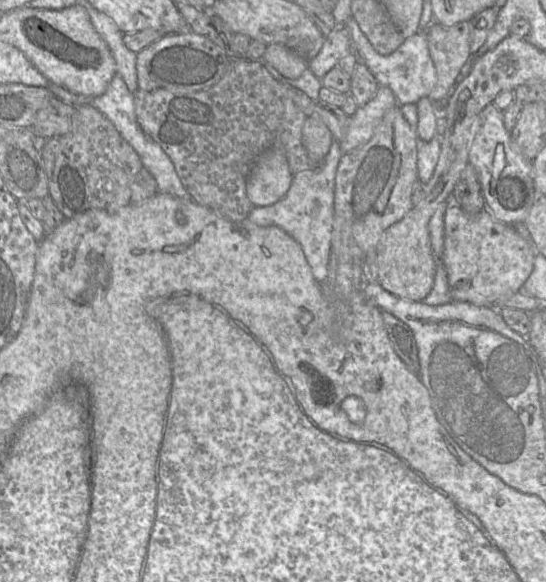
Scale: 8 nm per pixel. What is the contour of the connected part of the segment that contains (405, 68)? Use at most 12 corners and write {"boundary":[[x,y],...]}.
{"boundary":[[353,17],[358,60],[399,105],[436,86],[426,29],[381,55]]}

